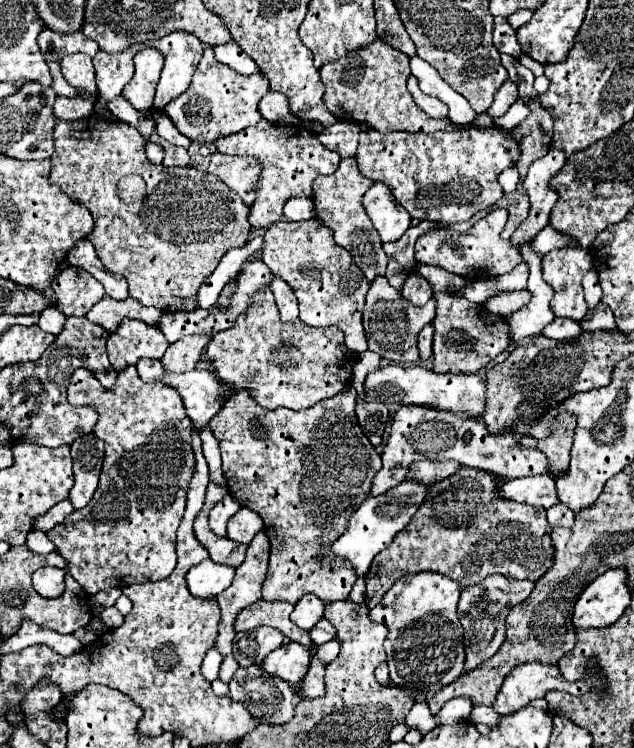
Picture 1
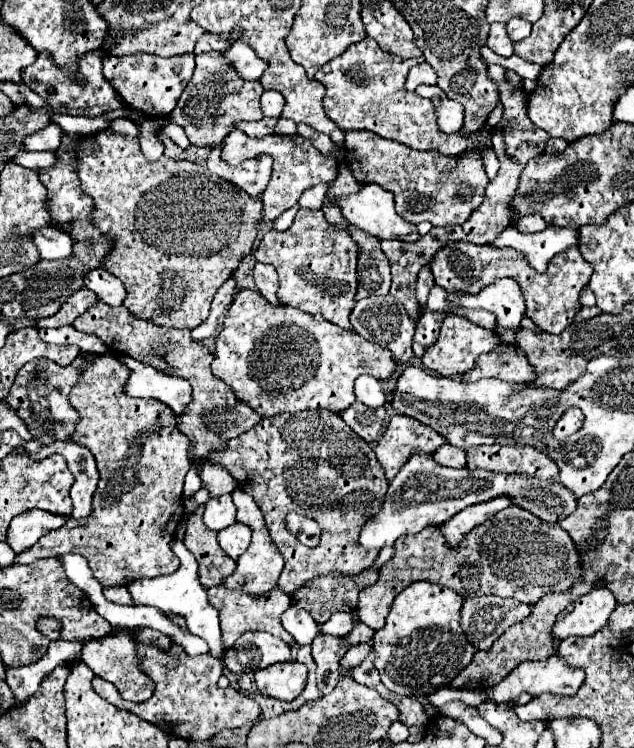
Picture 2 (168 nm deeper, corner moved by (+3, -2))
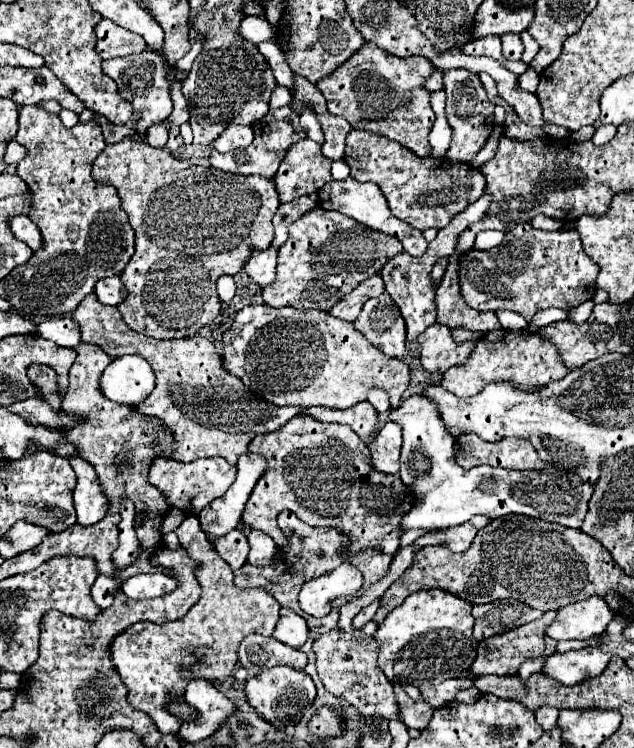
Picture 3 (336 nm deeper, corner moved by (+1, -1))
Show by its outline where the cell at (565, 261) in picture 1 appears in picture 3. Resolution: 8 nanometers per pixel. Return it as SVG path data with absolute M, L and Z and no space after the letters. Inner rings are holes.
M530 223L516 225L512 231L506 233L502 245L494 247L490 251L476 251L472 249L468 255L462 255L462 267L460 267L460 287L462 297L472 309L480 311L498 311L508 309L520 313L526 321L534 317L536 311L558 307L564 311L570 311L584 301L592 299L596 293L596 277L600 267L584 253L582 241L578 237L576 229L560 229L560 231L538 231Z

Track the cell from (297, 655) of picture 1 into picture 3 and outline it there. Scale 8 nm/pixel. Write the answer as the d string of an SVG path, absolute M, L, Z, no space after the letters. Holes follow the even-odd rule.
M274 667L274 669L262 671L260 675L246 681L244 693L246 693L246 701L256 709L256 713L276 729L298 723L302 715L316 701L316 687L310 675L304 671L294 671L290 667Z

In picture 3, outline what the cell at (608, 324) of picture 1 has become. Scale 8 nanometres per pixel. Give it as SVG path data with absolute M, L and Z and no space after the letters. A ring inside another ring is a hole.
M586 301L586 303L570 309L570 311L568 311L568 319L570 319L570 321L576 321L576 323L582 323L582 321L586 321L586 319L590 317L592 309L594 309L594 301Z

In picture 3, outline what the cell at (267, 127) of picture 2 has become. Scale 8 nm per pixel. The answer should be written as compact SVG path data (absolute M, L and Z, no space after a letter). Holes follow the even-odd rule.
M230 125L230 129L226 129L222 133L222 137L218 137L212 147L218 151L232 151L232 149L240 149L246 147L254 137L254 131L250 125Z

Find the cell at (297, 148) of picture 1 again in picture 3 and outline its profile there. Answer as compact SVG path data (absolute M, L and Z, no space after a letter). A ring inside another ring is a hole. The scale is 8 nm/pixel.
M304 139L292 145L274 177L280 201L286 203L294 197L322 189L328 181L332 181L330 165L332 161L322 155L318 143Z

